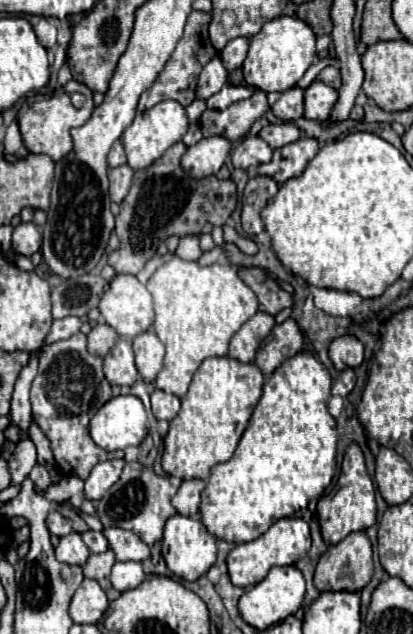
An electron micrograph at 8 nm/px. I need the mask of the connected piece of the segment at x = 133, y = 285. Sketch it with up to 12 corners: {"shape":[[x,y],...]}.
{"shape":[[119,274],[99,302],[103,322],[121,338],[149,332],[149,290]]}

